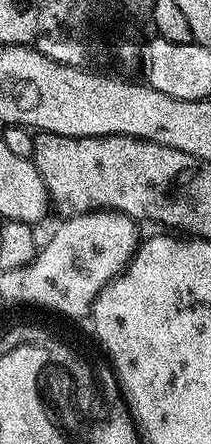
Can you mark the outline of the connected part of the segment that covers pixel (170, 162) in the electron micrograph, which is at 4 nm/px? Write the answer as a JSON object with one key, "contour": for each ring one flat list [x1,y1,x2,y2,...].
{"contour":[[38,132,34,136,32,160,36,162,37,171,45,181,46,191,52,204,57,204,58,211,63,213,61,215,89,213,93,210,117,210,132,218,137,213,149,213,149,209,153,209,153,205,157,205,157,201,161,201,161,193,165,193,165,189,169,189,169,181,173,181,173,177,177,177,177,173,181,173,181,169,185,169,185,165,189,165,189,161,185,161,183,151,172,149,166,145,157,145,154,141,140,141,137,137,64,137,43,132]]}

